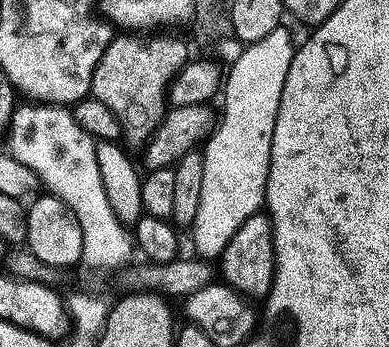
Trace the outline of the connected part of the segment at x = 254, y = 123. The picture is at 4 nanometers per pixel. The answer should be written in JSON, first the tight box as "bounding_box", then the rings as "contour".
{"bounding_box":[192,29,296,260],"contour":[[[279,29],[262,41],[247,46],[239,58],[232,63],[229,68],[230,73],[228,71],[225,76],[226,108],[222,111],[222,128],[218,132],[215,130],[204,143],[206,168],[203,192],[192,228],[193,254],[199,259],[221,260],[222,254],[226,252],[238,230],[265,208],[268,177],[272,165],[272,137],[276,133],[276,121],[284,97],[284,85],[288,81],[288,69],[292,69],[295,50],[296,42],[294,43],[293,37],[286,32],[286,29]]]}

